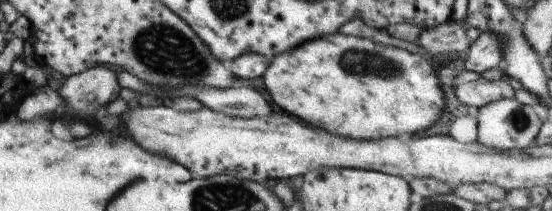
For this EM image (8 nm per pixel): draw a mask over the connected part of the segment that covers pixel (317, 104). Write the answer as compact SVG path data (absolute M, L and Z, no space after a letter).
M333 32L273 56L262 80L274 104L330 134L374 140L426 130L441 117L446 96L430 64L414 50Z

